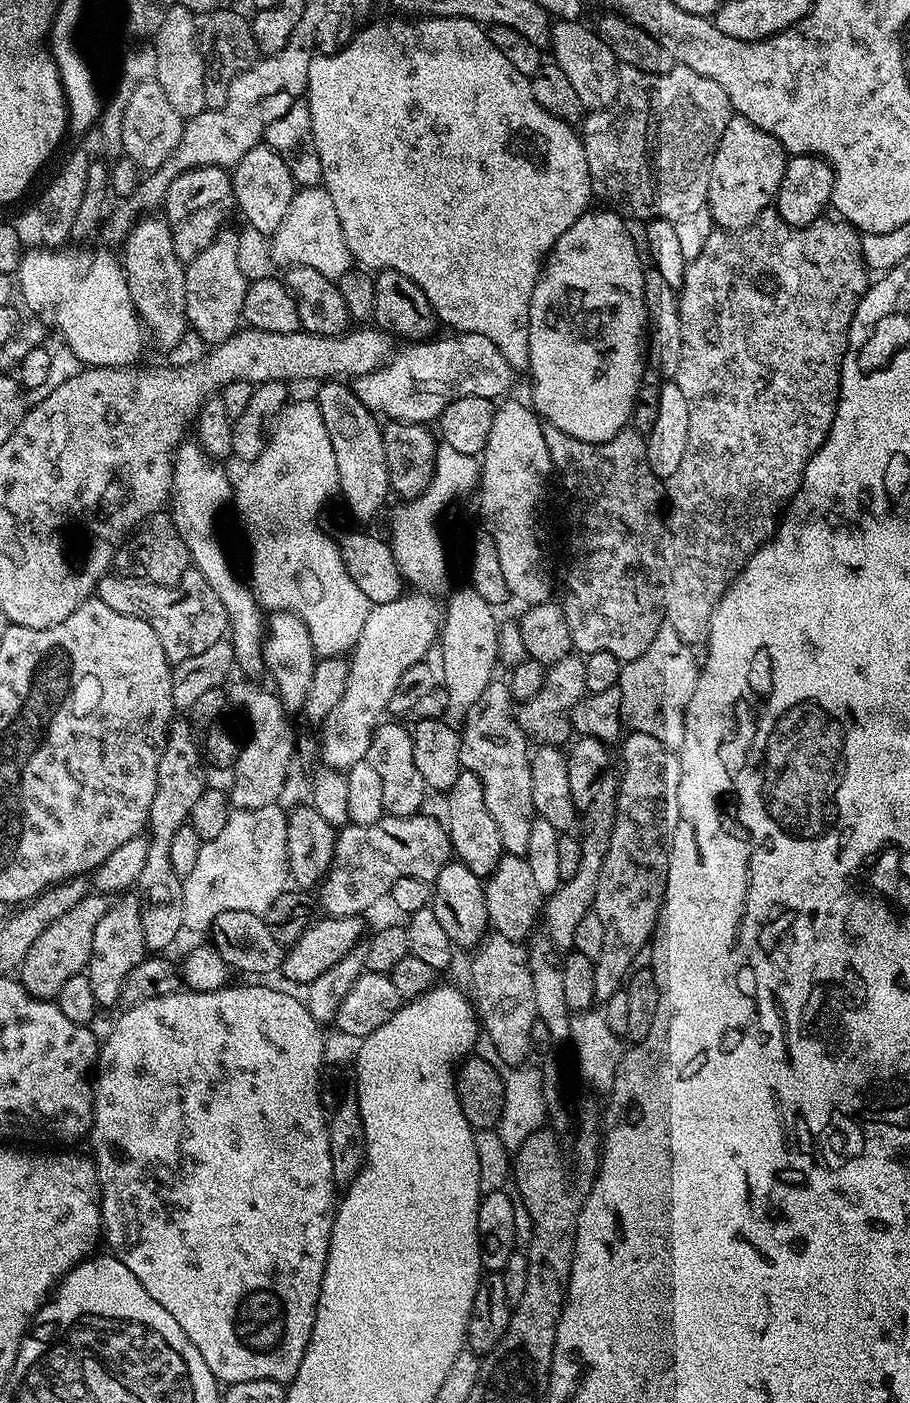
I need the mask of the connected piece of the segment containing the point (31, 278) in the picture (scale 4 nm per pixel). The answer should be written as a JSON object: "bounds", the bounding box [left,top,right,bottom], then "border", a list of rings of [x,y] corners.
{"bounds":[14,250,146,368],"border":[[[68,250],[39,251],[25,251],[14,273],[18,281],[18,296],[24,299],[25,306],[32,311],[29,313],[43,314],[49,321],[52,319],[57,330],[64,335],[63,343],[76,355],[81,365],[93,368],[126,368],[135,365],[139,361],[136,359],[144,352],[146,332],[139,316],[136,315],[136,307],[130,298],[128,280],[117,257],[115,260],[112,256],[91,256],[88,252],[71,256],[70,253],[64,252]]]}

